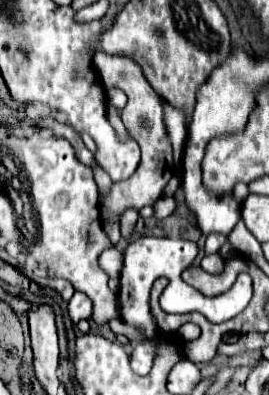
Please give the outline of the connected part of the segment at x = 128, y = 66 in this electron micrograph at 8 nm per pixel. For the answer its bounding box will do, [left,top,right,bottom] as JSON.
[93,51,173,217]

